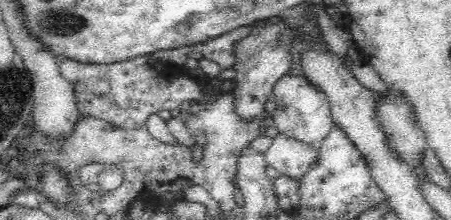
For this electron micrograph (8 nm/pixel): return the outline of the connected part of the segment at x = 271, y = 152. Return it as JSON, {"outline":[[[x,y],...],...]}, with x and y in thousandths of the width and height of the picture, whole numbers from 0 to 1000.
{"outline":[[[632,600],[610,614],[603,659],[585,700],[585,727],[594,755],[650,823],[667,814],[696,750],[703,714],[703,655],[663,636]]]}

